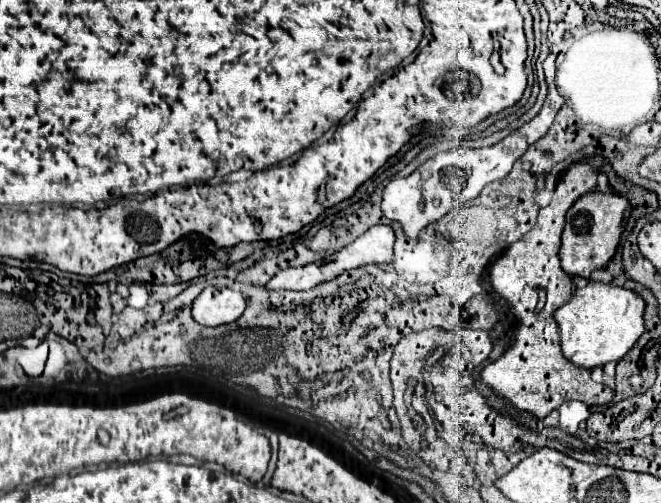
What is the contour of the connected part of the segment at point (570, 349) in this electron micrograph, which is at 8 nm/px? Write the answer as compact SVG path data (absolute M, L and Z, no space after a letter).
M589 281L587 287L575 291L575 297L571 297L569 303L555 311L563 355L573 365L583 369L621 361L645 331L643 311L645 303L633 291L627 291L615 283Z

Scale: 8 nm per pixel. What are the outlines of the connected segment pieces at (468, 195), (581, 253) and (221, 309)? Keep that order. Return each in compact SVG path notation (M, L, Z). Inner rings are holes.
M547 55L543 61L547 85L549 85L549 95L547 101L541 109L541 113L523 129L517 129L503 141L491 145L491 147L481 147L481 149L453 149L447 153L437 153L433 159L425 161L415 173L411 173L405 179L393 179L385 191L383 191L383 201L381 209L383 215L391 221L397 221L403 227L403 233L417 241L421 229L425 229L429 223L439 221L445 217L451 209L459 209L463 203L475 199L481 189L497 179L503 179L511 173L513 163L533 145L537 143L543 135L547 135L557 111L563 105L563 97L557 93L555 87L555 55Z
M595 191L577 199L575 205L567 211L567 223L563 229L563 243L559 251L563 271L571 277L589 279L589 275L595 269L605 267L617 251L617 245L625 227L625 219L629 213L631 213L631 207L627 207L627 201L615 193Z
M207 287L195 297L191 315L197 323L207 327L217 327L223 323L233 323L243 315L247 301L241 293L227 287Z

